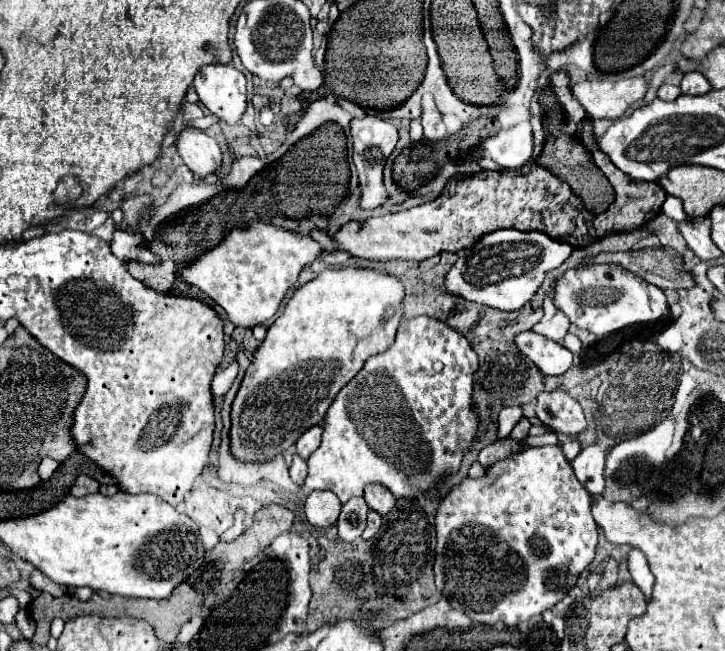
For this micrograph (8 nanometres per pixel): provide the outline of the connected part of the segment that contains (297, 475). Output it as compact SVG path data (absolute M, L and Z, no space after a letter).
M294 454L292 466L290 466L290 478L292 478L296 484L302 484L304 478L306 478L306 460L300 458L298 454Z

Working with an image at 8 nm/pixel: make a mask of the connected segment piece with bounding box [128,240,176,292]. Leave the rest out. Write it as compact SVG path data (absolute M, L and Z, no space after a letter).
M152 240L150 244L164 258L164 264L160 264L160 266L136 266L136 262L128 262L128 270L134 278L142 280L148 286L154 286L156 292L168 292L176 280L174 278L174 260L170 258L166 248L158 240Z

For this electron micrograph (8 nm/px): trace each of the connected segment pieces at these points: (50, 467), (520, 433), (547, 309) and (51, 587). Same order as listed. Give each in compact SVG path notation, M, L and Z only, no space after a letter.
M44 458L44 460L40 462L40 466L38 466L40 478L42 478L42 480L48 480L48 478L54 474L54 470L56 470L58 466L60 466L60 464L58 464L56 460L52 460L52 458Z
M522 417L522 419L512 430L510 437L517 441L523 440L528 436L530 427L531 423L529 422L529 420L526 417Z
M552 290L546 294L544 298L544 318L532 328L532 332L536 334L542 334L554 342L562 342L564 336L568 334L568 328L570 328L570 322L568 318L554 308L552 304Z
M34 570L34 572L32 572L32 576L30 576L30 584L32 584L32 588L34 588L34 590L48 592L48 594L52 594L54 598L64 596L64 594L68 592L68 588L66 588L66 586L60 586L60 584L56 584L56 582L52 582L48 576L44 576L44 574L42 574L42 572L38 572L38 570Z

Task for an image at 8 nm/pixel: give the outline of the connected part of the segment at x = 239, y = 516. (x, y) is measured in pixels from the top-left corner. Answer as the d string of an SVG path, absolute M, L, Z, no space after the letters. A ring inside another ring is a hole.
M238 509L235 513L234 524L233 526L228 529L227 532L224 532L221 536L221 540L225 542L229 542L235 540L239 535L241 535L244 530L245 526L243 524L245 512L241 509Z

